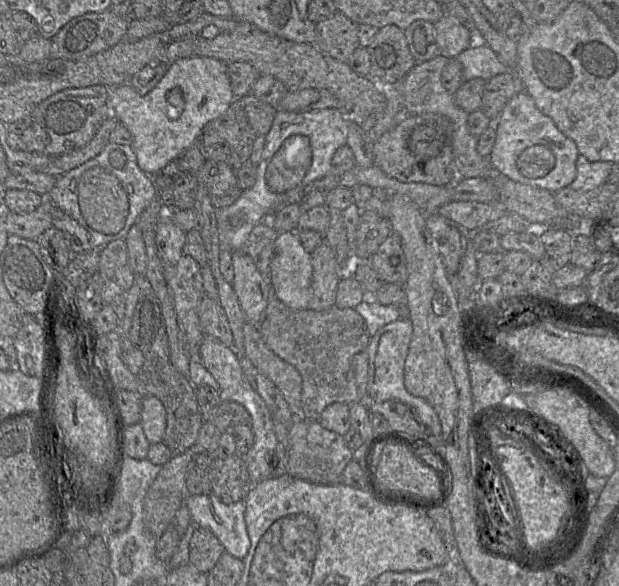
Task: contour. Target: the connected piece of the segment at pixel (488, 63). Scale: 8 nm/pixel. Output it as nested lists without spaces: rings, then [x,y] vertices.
[[[482,41],[474,42],[462,51],[456,59],[462,65],[464,81],[474,78],[488,80],[495,75],[509,71],[499,60],[497,54]]]

